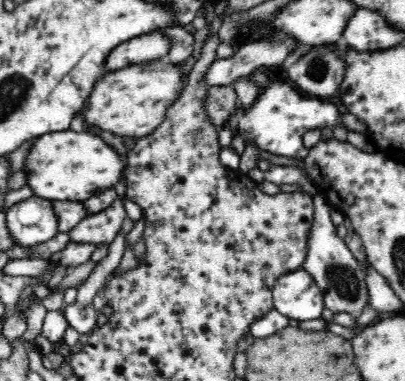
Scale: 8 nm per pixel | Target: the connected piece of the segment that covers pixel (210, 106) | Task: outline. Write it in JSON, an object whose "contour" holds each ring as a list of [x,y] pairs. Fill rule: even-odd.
{"contour":[[[232,85],[209,86],[204,109],[214,125],[225,126],[238,108],[239,100]]]}

